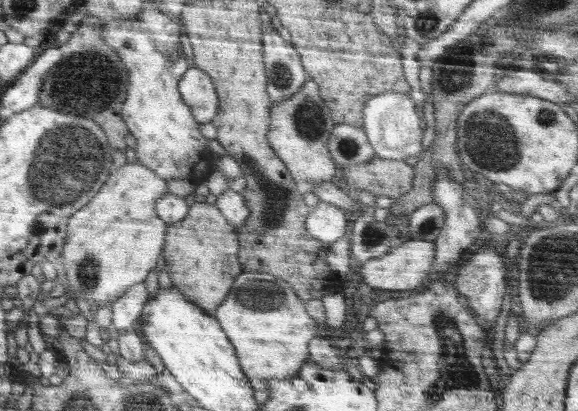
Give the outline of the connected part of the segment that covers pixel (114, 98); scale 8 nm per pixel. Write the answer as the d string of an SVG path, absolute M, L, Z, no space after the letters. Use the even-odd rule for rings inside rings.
M98 16L86 18L79 29L72 34L70 40L60 47L62 59L46 74L46 82L40 94L40 105L54 109L66 110L98 121L110 132L112 148L122 150L126 154L128 144L126 136L131 133L126 124L123 110L129 99L130 70L122 57L106 39L104 32L106 21Z

